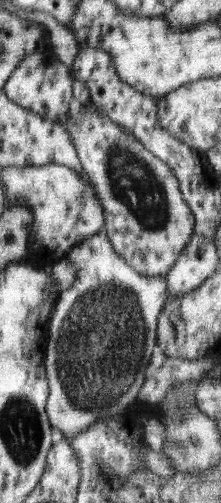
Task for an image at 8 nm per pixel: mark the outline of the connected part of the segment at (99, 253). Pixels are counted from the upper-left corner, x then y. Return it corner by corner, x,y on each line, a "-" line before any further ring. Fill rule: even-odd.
103,228
94,236
78,242
70,254
62,258
64,262
70,262
77,270
75,283
67,289
60,291
56,304
52,308
49,318
49,327
47,328
47,346
44,348
43,366
48,377
49,396
46,404
46,413
49,417
49,422
53,428
59,429
64,436
64,439
75,437
81,431
86,431
93,423
101,422
102,420
120,420
123,417
124,410
135,400
138,400
137,395
144,383
144,374
150,363
152,349
157,344
157,322
158,316
162,312
162,307
168,299
166,289
166,279
162,277
142,277
116,251
113,249
107,237
107,231

